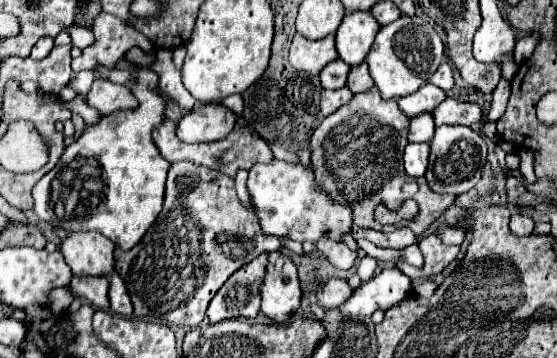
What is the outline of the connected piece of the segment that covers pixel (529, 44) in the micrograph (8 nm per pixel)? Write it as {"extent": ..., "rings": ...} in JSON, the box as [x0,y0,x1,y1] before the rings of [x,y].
{"extent":[514,33,540,64],"rings":[[[532,33],[532,35],[526,35],[526,37],[518,39],[514,50],[516,63],[521,64],[528,60],[532,56],[538,43],[540,43],[540,35],[538,35],[538,33]]]}

